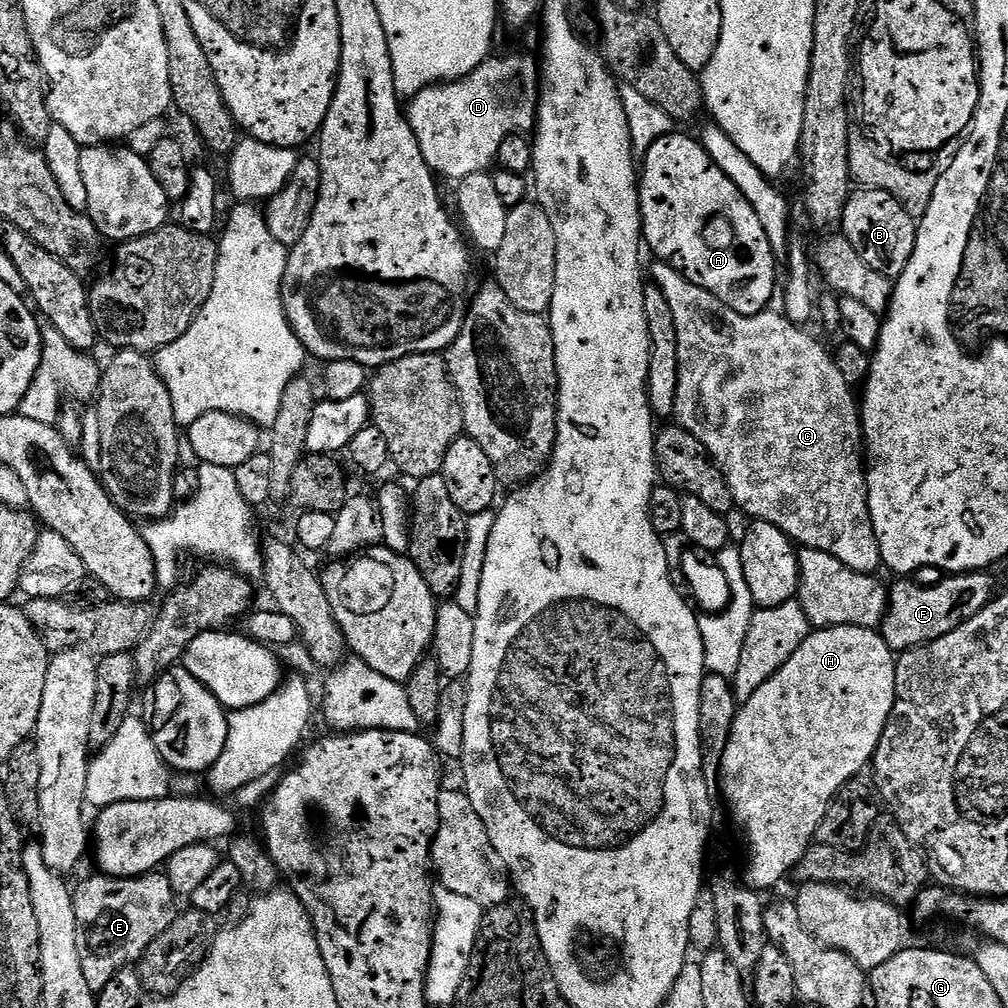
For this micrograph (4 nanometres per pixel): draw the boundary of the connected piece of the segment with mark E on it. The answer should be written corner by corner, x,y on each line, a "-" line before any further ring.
95,874
75,885
72,901
78,928
78,958
82,958
82,974
99,994
122,969
135,965
150,942
172,925
172,903
178,900
167,875
106,876

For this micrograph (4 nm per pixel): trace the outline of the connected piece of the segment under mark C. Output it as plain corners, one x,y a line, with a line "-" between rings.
659,262
653,263
651,279
662,290
662,294
666,294
666,302
670,302
670,314
674,314
674,330
678,334
678,390
676,391
676,410
674,413
675,423
679,424
681,428
685,428
690,434
694,434
694,438
698,438
698,442
702,442
702,446
706,446
706,450
712,455
712,461
720,467
720,472
724,475
724,481
728,483
728,489
732,495
732,503
737,509
741,508
746,515
750,516
753,521
765,520
766,523
772,523
789,537
789,539
795,542
797,545
806,548
817,548
822,550
826,554
830,554
834,558
838,558
838,562
844,564
852,571
861,573
875,573
875,568
881,567
880,563
880,547
876,541
876,535
874,534
874,526
872,525
872,519
868,513
868,482
866,479
866,464
862,459
862,429
860,426
860,414
858,411
857,397
852,397
853,389
848,384
846,378
842,376
839,370
836,368
836,364
833,360
833,353
827,352
810,333
804,332
805,330
799,324
792,324
787,317
781,314
779,311
772,312
773,310
765,310
760,312
756,316
743,316
738,314
730,306
726,306
721,300
714,294
710,294
706,290
702,290
702,286
694,286
686,277
678,270
674,270
672,267

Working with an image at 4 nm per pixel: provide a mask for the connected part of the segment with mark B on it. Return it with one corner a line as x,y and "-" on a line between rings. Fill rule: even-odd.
857,187
849,191
844,213
840,215
842,235
858,250
858,258
883,276
900,276
914,252
917,221
904,209
902,202
886,190

